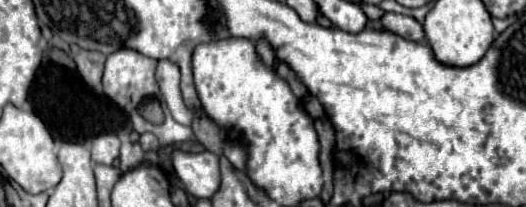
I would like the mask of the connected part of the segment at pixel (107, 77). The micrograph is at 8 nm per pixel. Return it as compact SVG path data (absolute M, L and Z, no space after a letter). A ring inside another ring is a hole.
M120 49L108 55L102 77L104 93L124 111L138 107L146 97L158 97L154 79L156 61L132 49Z

